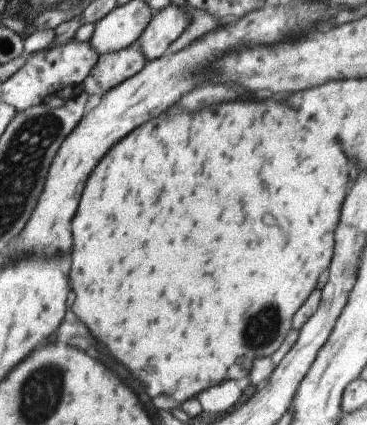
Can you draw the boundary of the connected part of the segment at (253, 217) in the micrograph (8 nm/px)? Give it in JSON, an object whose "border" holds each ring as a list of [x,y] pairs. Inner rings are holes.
{"border":[[[285,101],[221,103],[221,107],[207,107],[207,111],[195,115],[161,115],[145,123],[145,127],[137,127],[137,131],[133,131],[129,139],[117,143],[105,157],[105,163],[93,171],[93,179],[89,179],[81,199],[81,211],[77,211],[77,219],[73,221],[75,247],[71,255],[71,281],[77,291],[73,309],[95,337],[131,369],[135,379],[149,383],[153,395],[159,395],[165,389],[179,401],[185,401],[205,387],[227,379],[247,380],[255,358],[267,357],[277,351],[283,337],[289,333],[293,314],[310,293],[321,287],[321,275],[325,275],[332,265],[334,231],[351,184],[337,131],[337,125],[314,125],[314,131],[309,131],[309,127],[297,119],[297,111],[287,107]]]}

